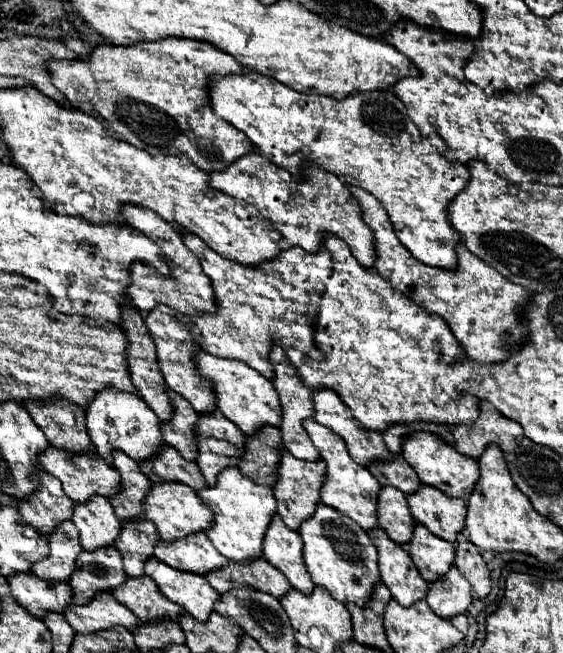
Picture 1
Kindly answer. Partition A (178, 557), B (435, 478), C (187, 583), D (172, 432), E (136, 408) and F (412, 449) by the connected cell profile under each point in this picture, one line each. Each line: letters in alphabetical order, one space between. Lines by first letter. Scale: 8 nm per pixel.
A
B F
C
D
E

